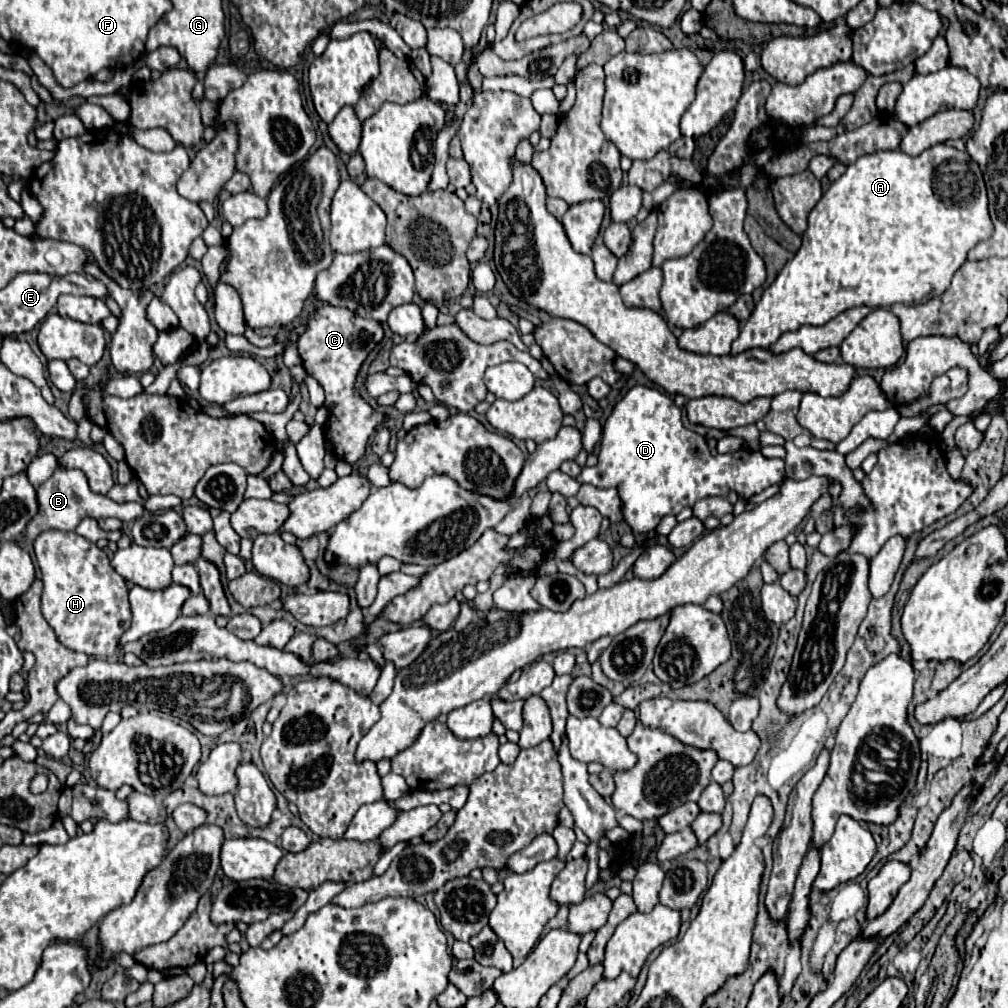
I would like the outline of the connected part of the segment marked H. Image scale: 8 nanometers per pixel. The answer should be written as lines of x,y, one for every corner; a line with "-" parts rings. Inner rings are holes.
46,530
40,532
34,540
36,562
42,572
44,592
42,592
42,614
46,622
54,628
58,640
76,652
84,652
92,658
112,656
118,648
118,638
130,626
130,602
126,600
128,588
124,578
110,566
110,560
104,550
100,550
90,540
82,538
76,532
62,530

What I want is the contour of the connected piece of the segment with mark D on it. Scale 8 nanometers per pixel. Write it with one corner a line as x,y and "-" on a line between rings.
634,386
612,410
602,428
598,464
584,468
576,480
596,488
616,488
622,500
624,522
634,534
656,530
668,514
708,496
726,496
734,490
746,500
784,480
784,460
764,458
754,450
712,456
704,436
684,428
682,412
670,396
656,388

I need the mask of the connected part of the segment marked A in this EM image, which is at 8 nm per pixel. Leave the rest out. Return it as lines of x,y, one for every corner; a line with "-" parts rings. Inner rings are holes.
936,144
936,146
924,150
920,156
914,156
914,158
908,156
908,154
904,154
902,150
886,150
886,152
874,152
874,154
868,154
868,156
860,156
854,164
850,164
846,168
846,172
836,182
832,182
832,186
822,194
820,202
812,208
810,214
812,214
812,218
808,218
808,230
802,234
802,246
800,246
800,250
782,268
782,272
776,276
774,284
764,290
764,294
762,294
760,302
756,304
752,316
748,318
748,322
744,324
744,328
740,330
740,336
732,342
732,352
730,354
736,356
736,354
740,354
744,350
750,350
750,348
770,348
780,338
780,334
784,334
788,330
790,332
798,330
804,324
822,326
828,320
832,320
834,316
842,314
844,310
850,310
850,308
856,308
856,306
888,308
894,302
920,304
920,302
932,300
932,298
940,296
950,286
950,280
952,280
954,272
966,262
968,250
974,248
978,242
988,240
992,236
992,232
994,232
994,226
992,226
990,216
988,216
986,186
984,186
982,172
980,172
978,164
966,152
960,152
960,150
956,150
952,146
946,146
946,144

